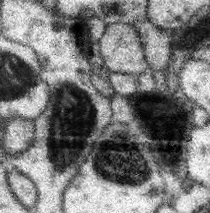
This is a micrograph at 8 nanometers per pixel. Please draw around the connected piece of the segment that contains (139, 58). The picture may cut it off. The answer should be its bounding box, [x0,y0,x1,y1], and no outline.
[98,23,149,75]

